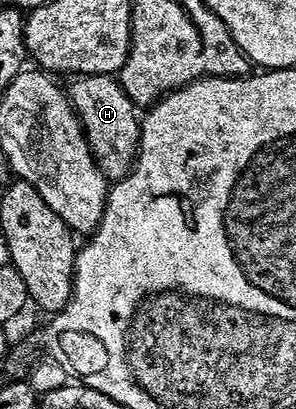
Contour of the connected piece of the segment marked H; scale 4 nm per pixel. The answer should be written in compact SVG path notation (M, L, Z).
M76 75L70 80L66 95L79 115L92 157L101 173L109 181L124 179L135 165L139 153L139 129L141 115L120 85L118 78L109 75Z

